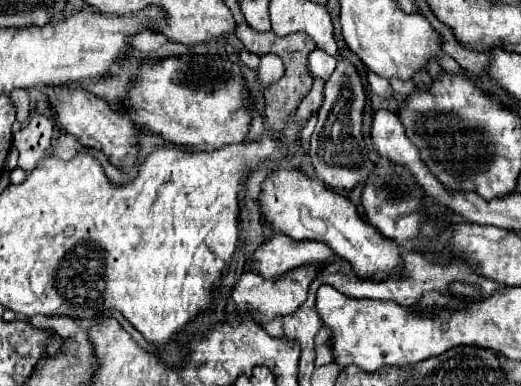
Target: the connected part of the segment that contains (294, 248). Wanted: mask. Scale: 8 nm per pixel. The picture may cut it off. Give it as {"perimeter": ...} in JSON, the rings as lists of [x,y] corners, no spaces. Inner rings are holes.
{"perimeter":[[[281,233],[265,239],[249,259],[249,267],[265,279],[281,277],[289,269],[307,263],[333,263],[337,255],[319,241],[293,241]]]}

